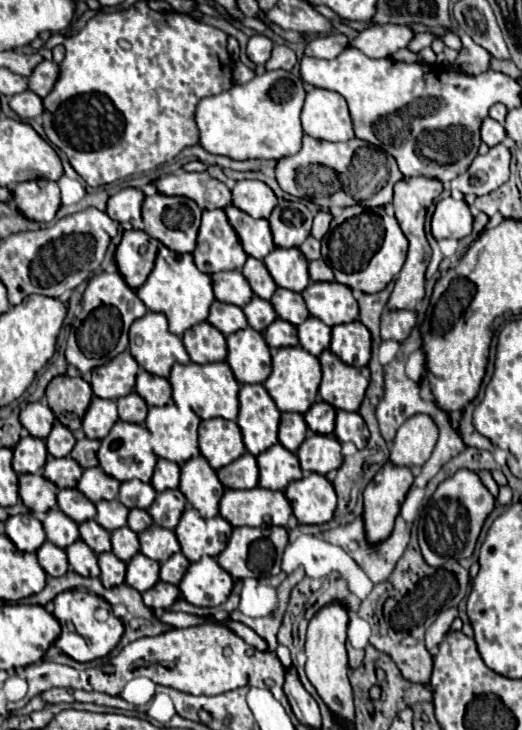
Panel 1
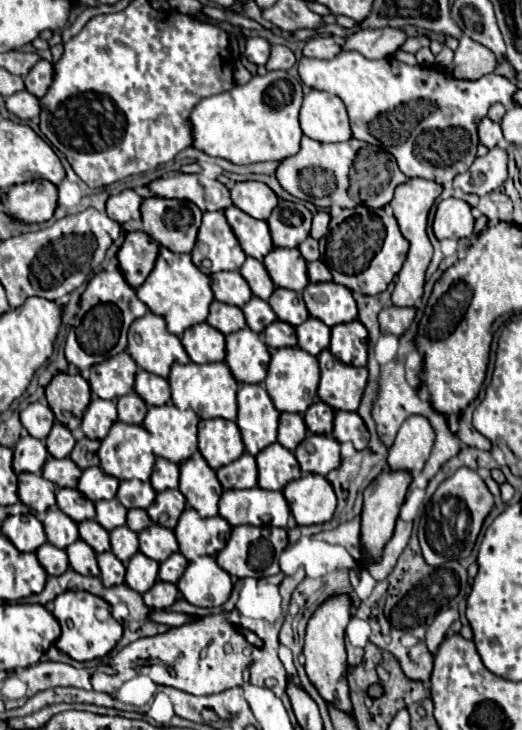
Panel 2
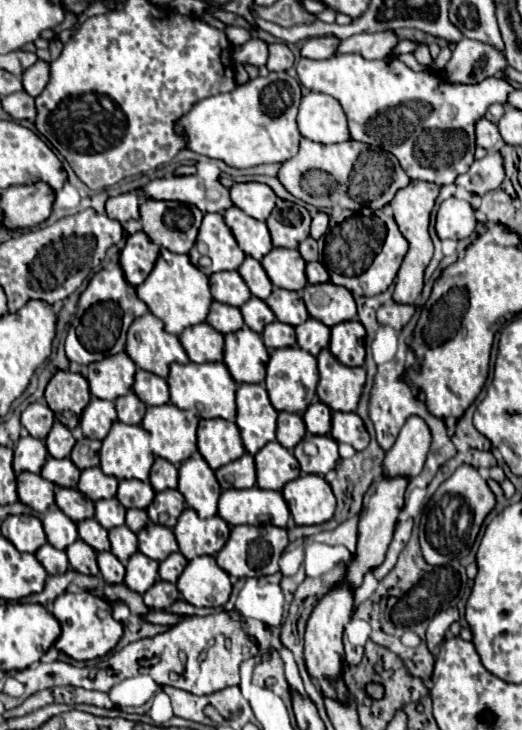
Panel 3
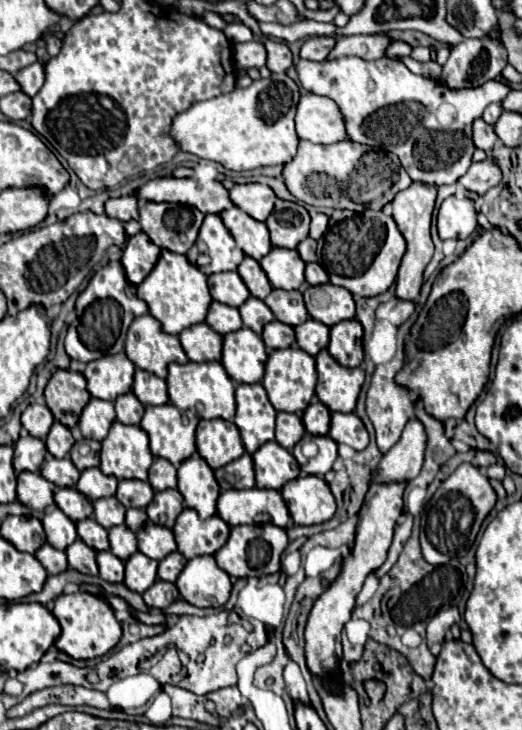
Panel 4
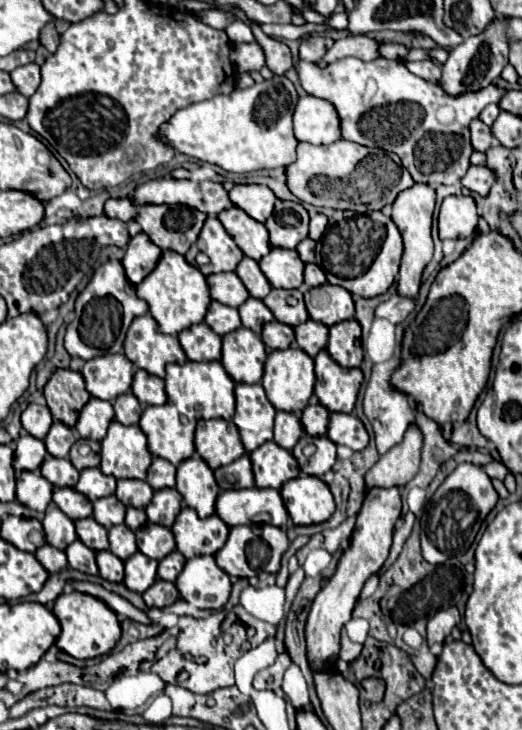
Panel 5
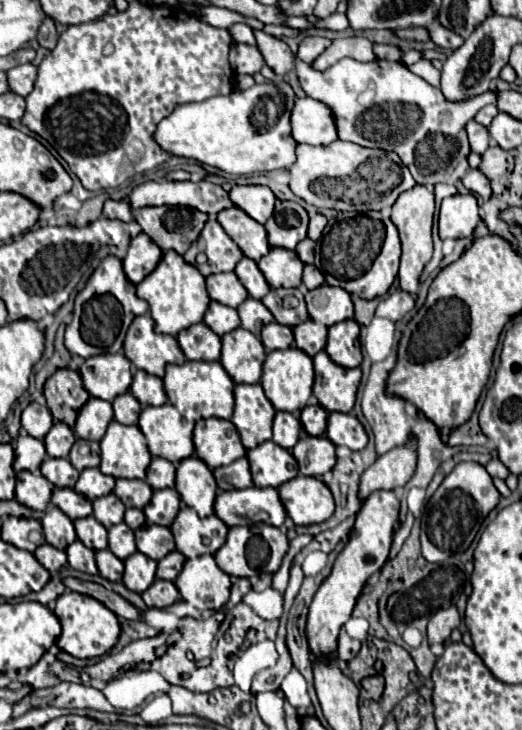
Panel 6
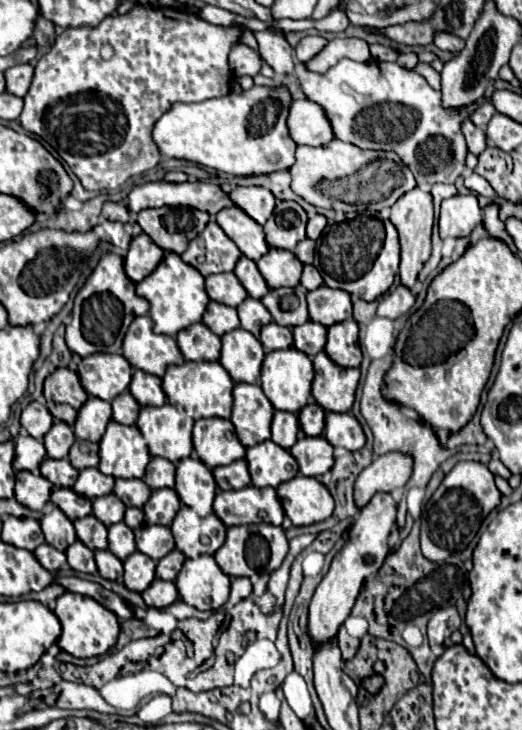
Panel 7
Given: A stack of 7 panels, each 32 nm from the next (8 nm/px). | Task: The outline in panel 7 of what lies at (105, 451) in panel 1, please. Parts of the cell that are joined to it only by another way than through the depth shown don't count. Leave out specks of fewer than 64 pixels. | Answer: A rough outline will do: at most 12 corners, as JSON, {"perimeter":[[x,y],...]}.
{"perimeter":[[112,420],[100,472],[142,478],[150,452],[140,430]]}

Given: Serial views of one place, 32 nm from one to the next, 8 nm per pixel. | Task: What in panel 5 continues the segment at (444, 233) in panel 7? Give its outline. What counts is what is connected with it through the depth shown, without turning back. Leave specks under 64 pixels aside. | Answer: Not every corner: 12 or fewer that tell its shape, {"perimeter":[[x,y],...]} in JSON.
{"perimeter":[[470,196],[444,198],[440,238],[468,238],[478,224]]}

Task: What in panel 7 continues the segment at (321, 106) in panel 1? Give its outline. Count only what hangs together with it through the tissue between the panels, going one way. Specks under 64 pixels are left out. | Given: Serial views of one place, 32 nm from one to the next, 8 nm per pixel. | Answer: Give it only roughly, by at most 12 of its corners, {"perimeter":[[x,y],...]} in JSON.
{"perimeter":[[294,100],[288,114],[296,144],[326,146],[332,122],[320,104]]}

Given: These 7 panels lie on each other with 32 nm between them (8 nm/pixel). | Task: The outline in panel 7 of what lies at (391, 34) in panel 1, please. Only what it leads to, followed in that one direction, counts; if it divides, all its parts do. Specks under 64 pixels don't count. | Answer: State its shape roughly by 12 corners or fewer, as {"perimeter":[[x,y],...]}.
{"perimeter":[[336,38],[306,66],[322,74],[342,58],[370,62],[368,42]]}

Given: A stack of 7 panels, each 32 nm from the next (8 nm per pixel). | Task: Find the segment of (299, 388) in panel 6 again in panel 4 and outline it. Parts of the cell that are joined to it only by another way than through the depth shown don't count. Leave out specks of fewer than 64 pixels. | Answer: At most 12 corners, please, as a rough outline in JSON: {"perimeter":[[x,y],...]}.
{"perimeter":[[272,350],[264,388],[278,412],[302,414],[316,388],[316,360]]}

